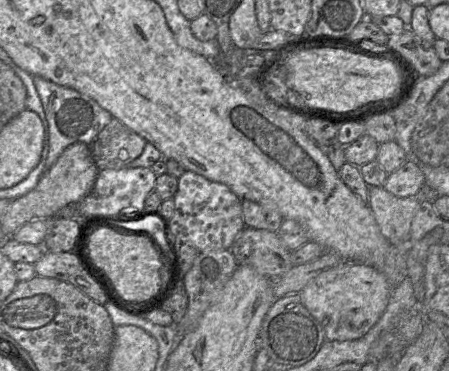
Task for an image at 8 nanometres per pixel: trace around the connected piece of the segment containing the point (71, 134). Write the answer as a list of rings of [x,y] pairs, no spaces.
[[[33,76],[49,125],[49,151],[44,172],[50,169],[66,147],[75,142],[90,145],[97,134],[111,121],[112,115],[92,98],[69,87],[60,86],[41,76]]]

